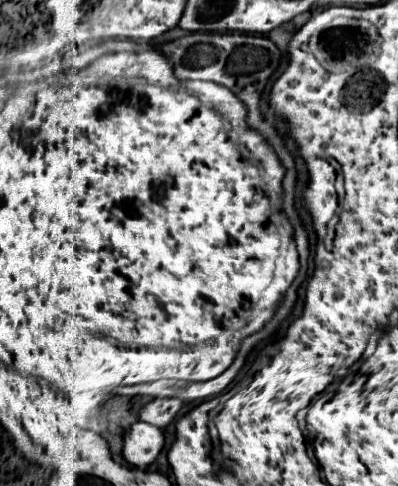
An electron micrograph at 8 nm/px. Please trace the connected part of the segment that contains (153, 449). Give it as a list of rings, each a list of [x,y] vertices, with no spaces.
[[[134,422],[124,434],[122,456],[136,468],[146,468],[156,460],[164,446],[164,434],[158,426],[146,422]]]

